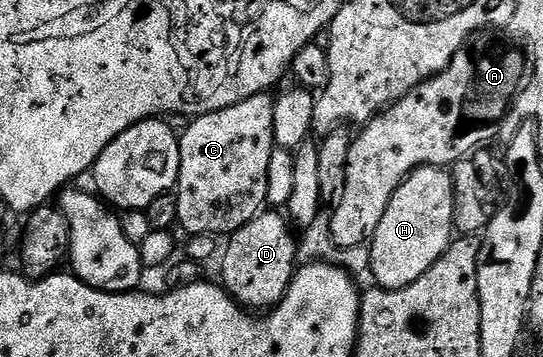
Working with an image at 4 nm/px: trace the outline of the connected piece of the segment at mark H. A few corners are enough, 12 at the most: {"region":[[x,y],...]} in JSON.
{"region":[[414,170],[369,239],[370,277],[400,290],[451,245],[454,183]]}

